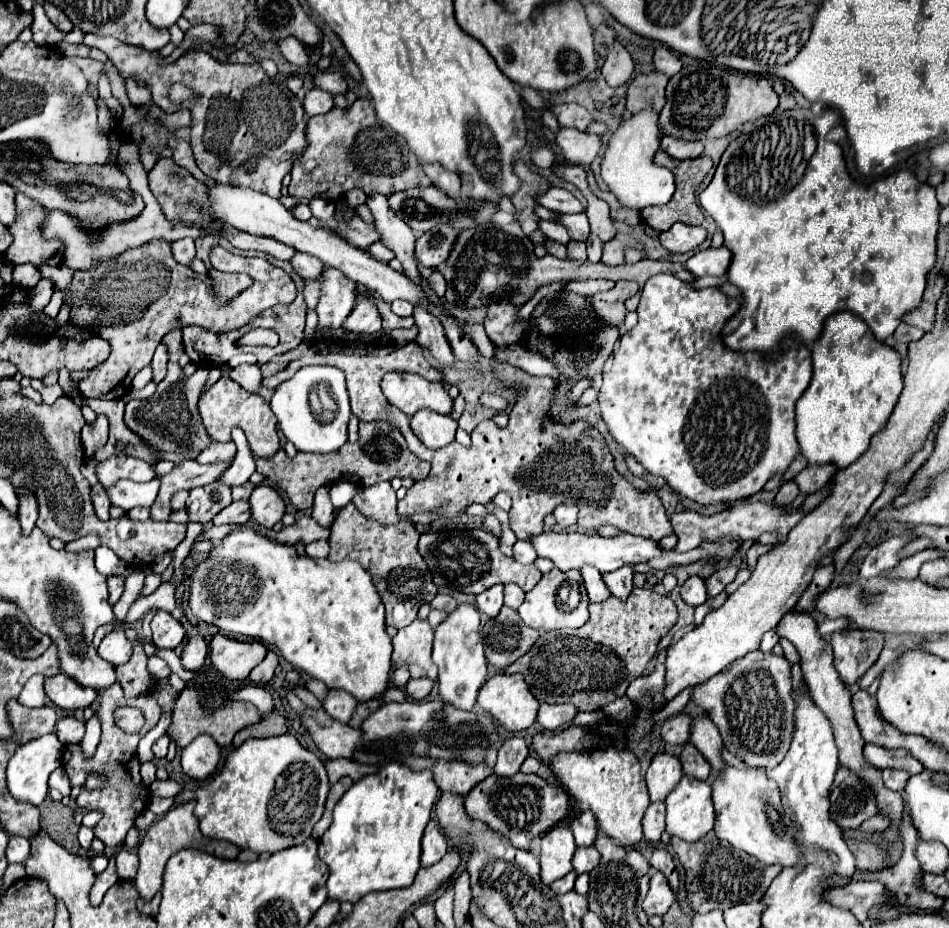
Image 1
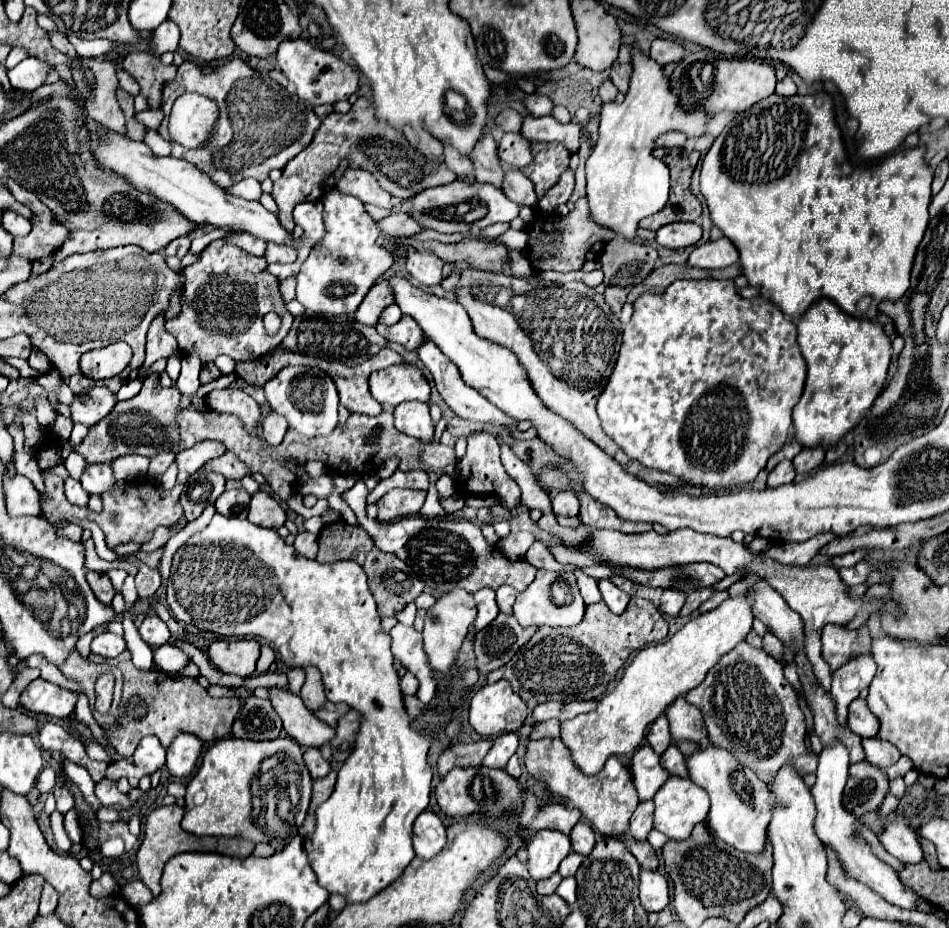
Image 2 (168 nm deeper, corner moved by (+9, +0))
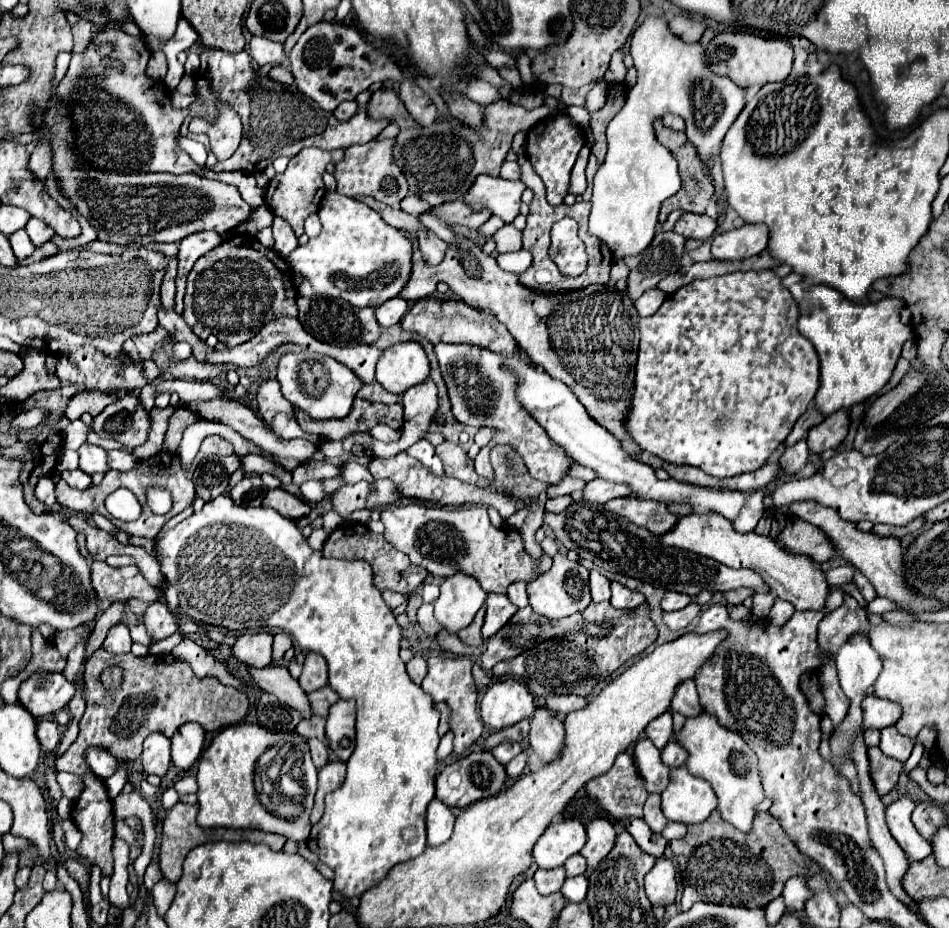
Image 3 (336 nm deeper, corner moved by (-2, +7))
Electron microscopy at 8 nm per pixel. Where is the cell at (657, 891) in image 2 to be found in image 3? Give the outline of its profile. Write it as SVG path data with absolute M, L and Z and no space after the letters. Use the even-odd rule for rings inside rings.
M659 858L651 872L645 876L645 894L653 906L667 906L675 902L677 880L675 866L667 858Z

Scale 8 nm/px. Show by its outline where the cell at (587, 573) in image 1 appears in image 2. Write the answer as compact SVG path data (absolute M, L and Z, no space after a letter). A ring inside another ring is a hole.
M576 569L574 575L576 575L576 579L578 579L578 587L580 587L580 593L582 593L586 605L602 601L602 595L600 595L600 591L598 591L598 581L596 581L594 577L588 577L588 575L586 575L584 571L580 571L580 569Z

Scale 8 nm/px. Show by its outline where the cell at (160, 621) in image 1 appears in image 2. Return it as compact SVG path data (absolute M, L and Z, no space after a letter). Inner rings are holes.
M148 615L142 625L140 625L140 637L150 645L150 647L160 647L170 641L170 629L168 625L158 617L158 615Z

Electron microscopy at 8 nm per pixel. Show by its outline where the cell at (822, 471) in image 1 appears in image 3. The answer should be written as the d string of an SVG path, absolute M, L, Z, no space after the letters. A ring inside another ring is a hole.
M839 410L835 414L827 416L821 424L817 424L815 428L809 430L809 436L807 436L809 450L815 454L821 454L829 448L837 448L847 436L849 422L851 422L849 410Z

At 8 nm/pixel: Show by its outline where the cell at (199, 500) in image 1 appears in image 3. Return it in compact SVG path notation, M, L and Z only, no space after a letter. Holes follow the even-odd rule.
M237 454L203 458L193 472L193 484L197 494L205 502L217 498L219 494L225 494L229 486L229 478L239 468L239 464L241 464L241 458Z

